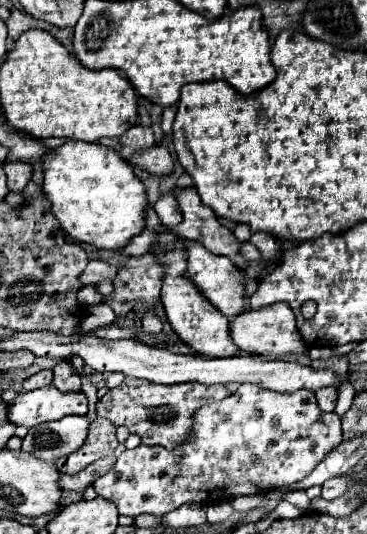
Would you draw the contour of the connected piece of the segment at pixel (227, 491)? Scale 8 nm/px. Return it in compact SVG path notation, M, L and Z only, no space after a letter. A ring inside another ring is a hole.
M243 383L239 385L239 389L235 393L231 393L229 397L225 397L223 401L217 401L217 403L209 403L209 405L203 405L201 409L195 411L193 415L193 425L191 425L191 433L187 435L187 441L183 441L181 445L177 445L175 449L163 449L163 447L149 447L149 445L139 445L135 449L125 449L115 465L103 475L103 477L97 477L95 479L95 493L111 503L115 503L119 515L129 515L129 517L137 517L141 513L151 513L155 517L163 517L171 511L175 511L177 507L181 507L183 503L207 503L207 501L215 501L215 499L233 499L237 495L257 495L261 491L269 491L269 489L277 489L277 487L289 487L289 485L295 485L299 481L303 481L325 457L327 453L331 453L337 445L341 445L343 437L341 437L341 417L337 413L325 413L319 409L317 405L317 399L315 399L315 393L311 393L309 389L301 389L301 391L295 391L295 393L275 393L271 389L263 389L255 383Z

